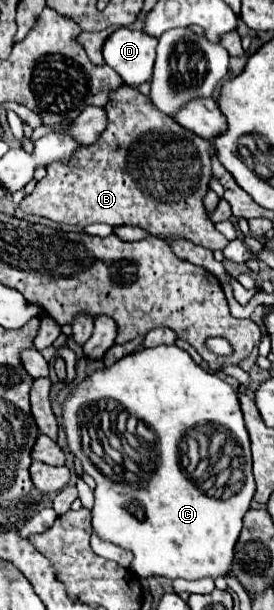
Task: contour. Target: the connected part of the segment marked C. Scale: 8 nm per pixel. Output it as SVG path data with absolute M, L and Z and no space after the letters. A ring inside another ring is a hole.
M159 345L141 349L123 357L113 367L95 371L83 383L75 385L63 405L63 425L67 443L75 457L79 457L85 473L95 481L95 507L93 531L129 549L135 559L131 569L139 577L159 575L165 579L219 579L231 573L233 549L241 533L241 519L249 509L256 484L252 471L250 438L237 391L219 379L215 373L195 365L193 359L175 345ZM117 401L129 415L145 421L155 433L157 453L151 453L149 463L135 483L115 483L93 467L91 459L81 447L79 413L89 403ZM195 425L221 425L225 427L243 451L237 465L227 471L207 471L205 463L195 469L183 467L181 441Z

